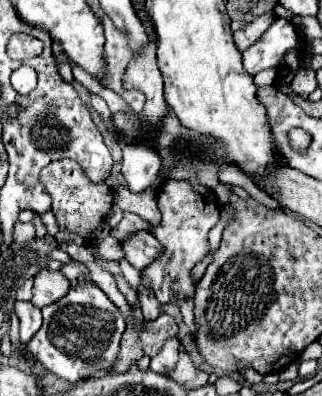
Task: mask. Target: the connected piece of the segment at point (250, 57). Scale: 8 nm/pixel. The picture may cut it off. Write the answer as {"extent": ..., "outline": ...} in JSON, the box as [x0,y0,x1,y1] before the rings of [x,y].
{"extent":[243,17,303,75],"outline":[[[276,17],[273,25],[263,33],[263,37],[243,51],[243,65],[249,75],[255,75],[269,67],[281,67],[285,53],[299,49],[303,53],[303,39],[299,37],[295,25],[289,20]]]}

